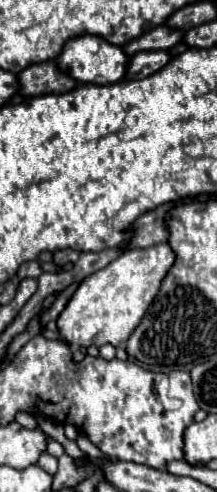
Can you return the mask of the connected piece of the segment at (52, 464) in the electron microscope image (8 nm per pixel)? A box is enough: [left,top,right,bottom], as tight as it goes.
[38,453,58,475]

